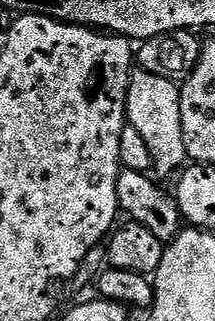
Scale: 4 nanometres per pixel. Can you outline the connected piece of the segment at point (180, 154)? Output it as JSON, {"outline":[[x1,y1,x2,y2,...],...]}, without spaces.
{"outline":[[142,76,138,80,133,92,133,102,129,112,131,125,139,131,139,135,143,135,143,140,155,159,156,172,176,174,187,161,185,152,191,148,191,143,187,143,187,127,183,123,181,95,182,90,178,86,147,76]]}

